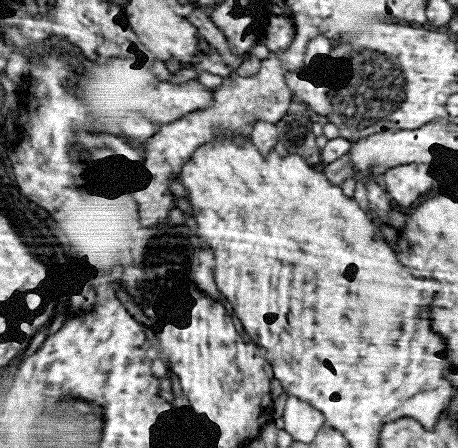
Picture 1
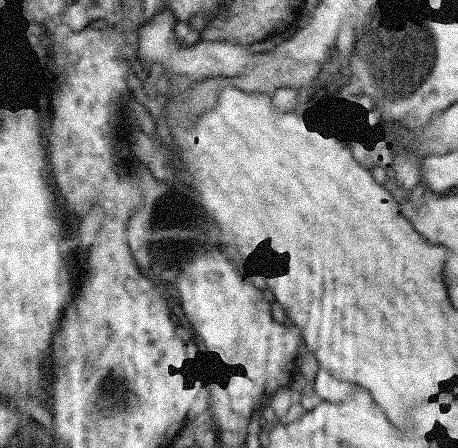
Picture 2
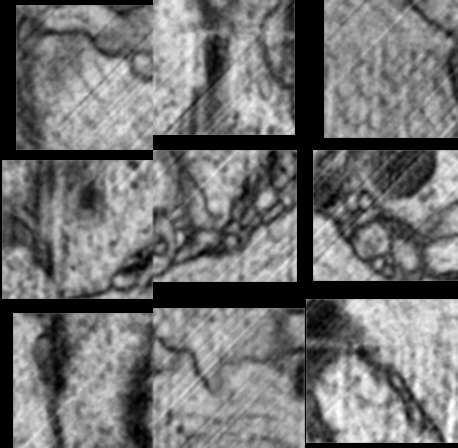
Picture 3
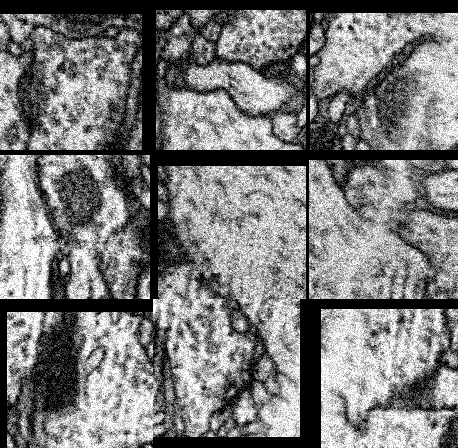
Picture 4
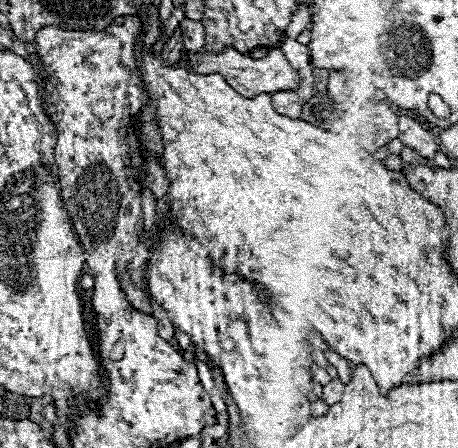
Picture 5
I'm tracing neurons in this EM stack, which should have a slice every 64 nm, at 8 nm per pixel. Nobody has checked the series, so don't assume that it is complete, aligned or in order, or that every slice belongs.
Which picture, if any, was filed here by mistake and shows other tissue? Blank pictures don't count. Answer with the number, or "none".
none

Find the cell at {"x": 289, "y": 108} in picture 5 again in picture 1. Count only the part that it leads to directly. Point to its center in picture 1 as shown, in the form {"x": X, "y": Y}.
{"x": 265, "y": 136}

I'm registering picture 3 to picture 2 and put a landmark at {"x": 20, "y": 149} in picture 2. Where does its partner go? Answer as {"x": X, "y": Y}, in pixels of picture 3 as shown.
{"x": 29, "y": 423}

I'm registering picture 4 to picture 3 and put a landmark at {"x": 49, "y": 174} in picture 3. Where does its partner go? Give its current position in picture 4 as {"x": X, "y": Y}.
{"x": 35, "y": 369}

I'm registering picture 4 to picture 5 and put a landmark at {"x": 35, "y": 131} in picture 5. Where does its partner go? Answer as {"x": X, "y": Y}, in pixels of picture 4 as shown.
{"x": 10, "y": 124}

